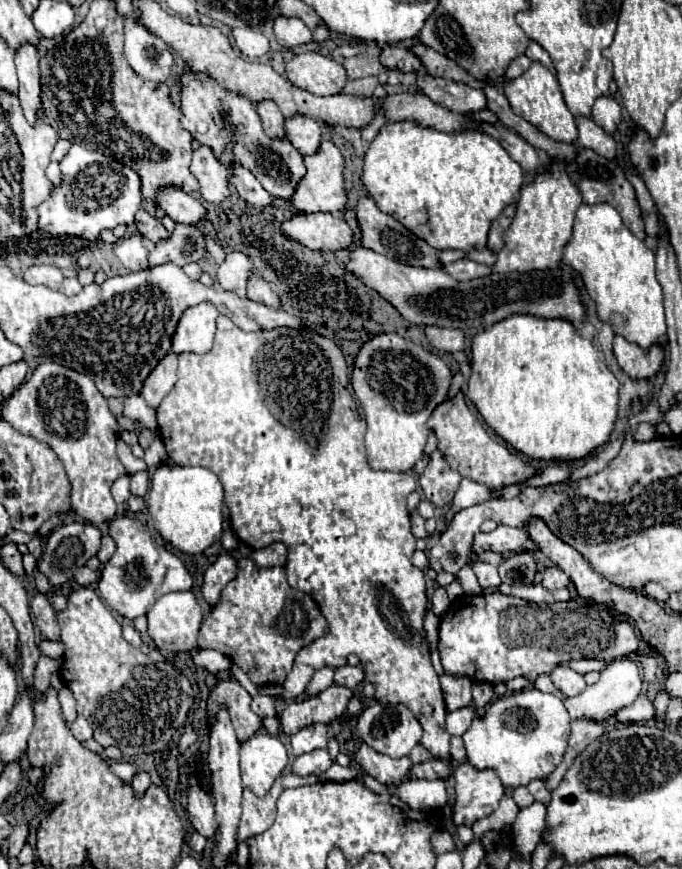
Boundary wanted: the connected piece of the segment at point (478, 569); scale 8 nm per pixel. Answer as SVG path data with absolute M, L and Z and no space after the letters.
M470 561L470 567L472 567L472 571L476 573L476 577L478 577L478 585L480 585L482 589L488 589L488 587L498 587L498 585L500 585L498 569L496 569L496 567L492 567L490 563Z

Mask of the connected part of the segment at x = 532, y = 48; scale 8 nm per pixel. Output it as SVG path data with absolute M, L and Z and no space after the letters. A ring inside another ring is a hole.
M530 41L530 43L528 43L526 57L530 57L532 61L540 61L542 65L546 65L546 67L554 73L554 67L552 67L552 59L550 59L550 55L548 55L548 53L546 53L536 41Z

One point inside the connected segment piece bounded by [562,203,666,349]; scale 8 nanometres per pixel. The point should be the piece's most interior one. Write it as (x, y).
(618, 269)

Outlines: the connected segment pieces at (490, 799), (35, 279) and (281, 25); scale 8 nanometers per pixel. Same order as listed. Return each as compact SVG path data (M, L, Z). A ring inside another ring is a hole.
M468 761L454 771L456 803L452 809L454 825L472 827L474 821L488 817L498 809L504 795L504 785L494 769L474 769Z
M38 265L38 267L30 267L22 273L22 279L30 285L46 285L50 289L60 289L62 283L62 271L58 267L52 265Z
M278 17L274 21L274 33L276 33L278 43L286 49L312 41L312 31L300 19Z

